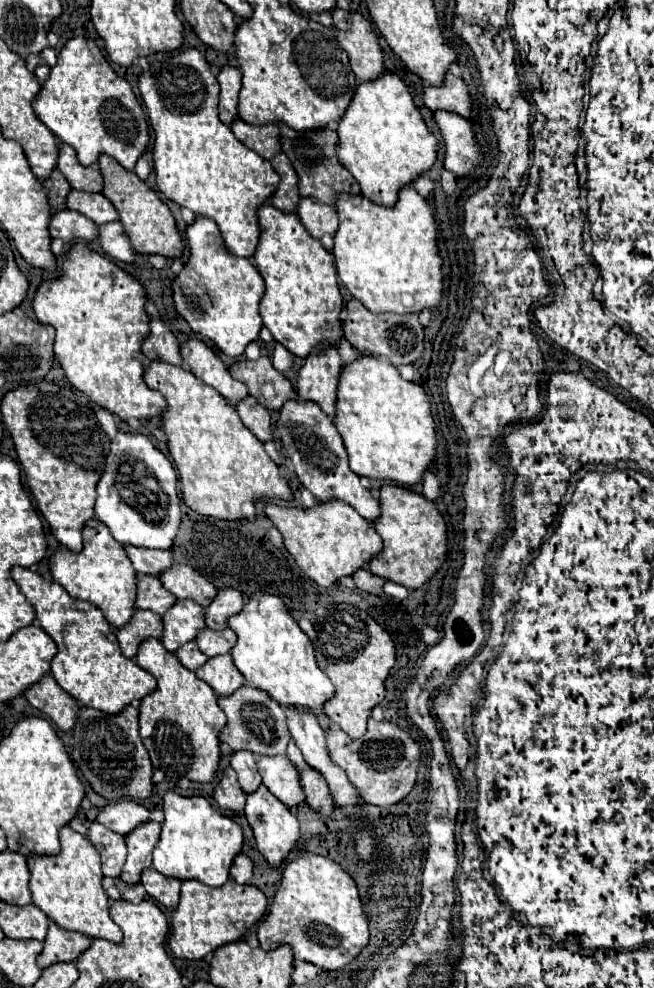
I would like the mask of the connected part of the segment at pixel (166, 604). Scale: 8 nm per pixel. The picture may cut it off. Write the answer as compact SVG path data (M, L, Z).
M138 576L138 598L136 608L152 610L156 614L164 614L170 606L176 604L176 596L172 596L156 576Z

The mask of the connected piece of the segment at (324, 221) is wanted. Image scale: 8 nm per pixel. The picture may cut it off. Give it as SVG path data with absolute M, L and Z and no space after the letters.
M302 198L296 214L300 216L308 234L316 240L320 240L324 234L334 236L338 230L338 214L330 206L322 204L320 200Z

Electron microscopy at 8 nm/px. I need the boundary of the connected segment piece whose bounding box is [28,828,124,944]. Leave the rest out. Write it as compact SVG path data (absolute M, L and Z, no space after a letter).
M72 828L60 830L60 856L32 856L30 868L30 892L32 902L60 928L80 932L90 938L102 938L114 944L122 942L122 930L112 922L108 914L108 896L102 888L100 854L86 836L80 836Z

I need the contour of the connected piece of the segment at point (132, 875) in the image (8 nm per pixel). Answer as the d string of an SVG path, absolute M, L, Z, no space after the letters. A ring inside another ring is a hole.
M148 822L140 824L136 832L130 832L126 836L128 844L128 860L122 868L122 882L126 884L138 884L140 876L146 868L152 868L152 850L160 840L160 824Z

